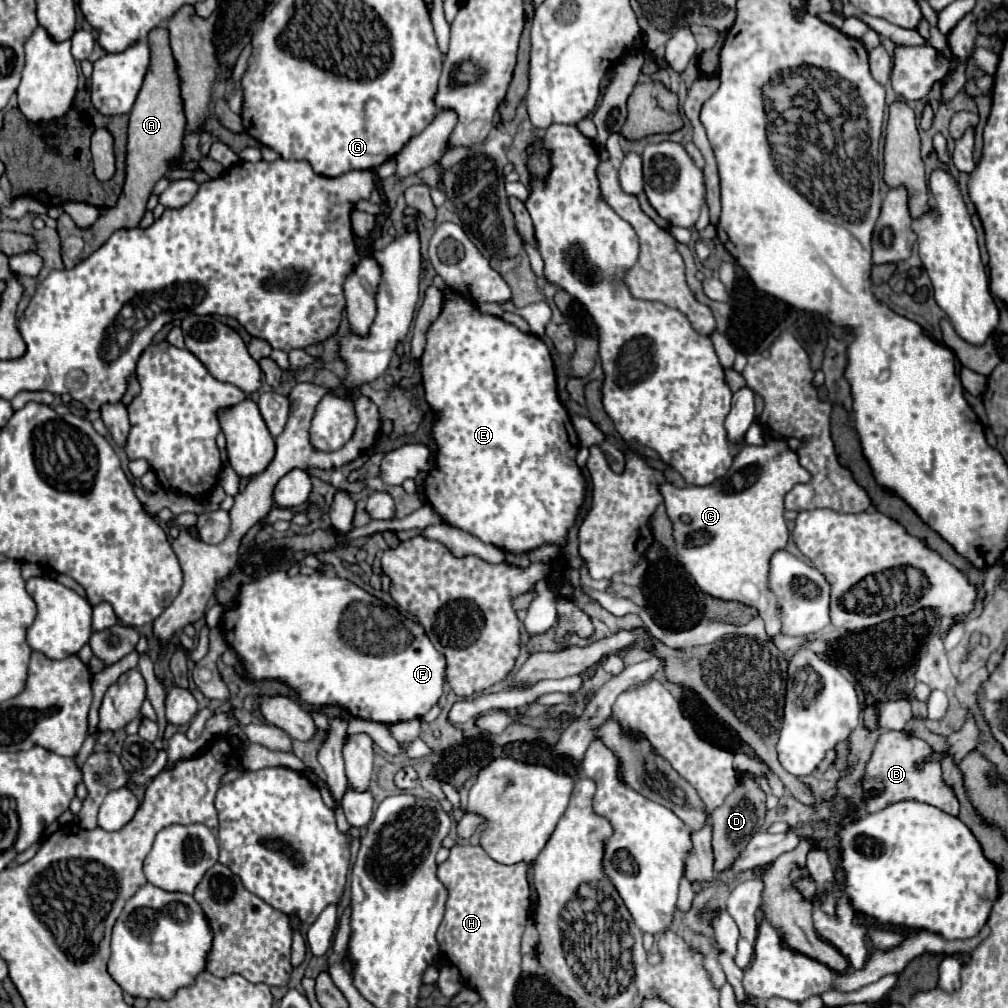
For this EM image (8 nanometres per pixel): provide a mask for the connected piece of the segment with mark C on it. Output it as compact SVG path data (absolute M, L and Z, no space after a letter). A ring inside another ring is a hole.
M767 433L763 445L745 445L731 469L727 471L727 477L723 475L719 481L707 487L675 487L671 483L661 485L661 493L665 497L667 513L673 521L673 537L677 543L677 557L679 563L685 567L685 571L695 579L697 587L717 599L735 599L743 605L755 607L759 615L767 621L769 635L779 635L781 629L773 627L779 623L775 617L777 597L769 589L769 561L775 551L781 551L787 547L789 541L789 529L783 519L783 499L797 483L809 483L811 473L805 471L799 463L799 455L787 445L787 441L779 433Z

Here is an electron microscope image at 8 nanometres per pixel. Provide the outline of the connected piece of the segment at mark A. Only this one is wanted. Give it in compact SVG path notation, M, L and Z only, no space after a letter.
M157 27L149 33L149 47L151 47L151 65L145 75L143 87L137 95L137 101L129 113L129 141L127 141L127 175L123 193L113 209L107 211L107 215L99 217L89 229L77 227L67 213L63 213L57 219L57 231L59 235L77 235L83 239L83 249L77 257L71 257L63 251L63 263L67 269L75 267L83 259L87 259L95 249L99 249L117 229L125 227L137 227L137 215L139 221L145 213L147 199L153 191L153 185L167 173L169 161L181 157L181 141L183 141L183 105L179 97L179 79L175 77L175 59L169 49L169 33L165 27Z

